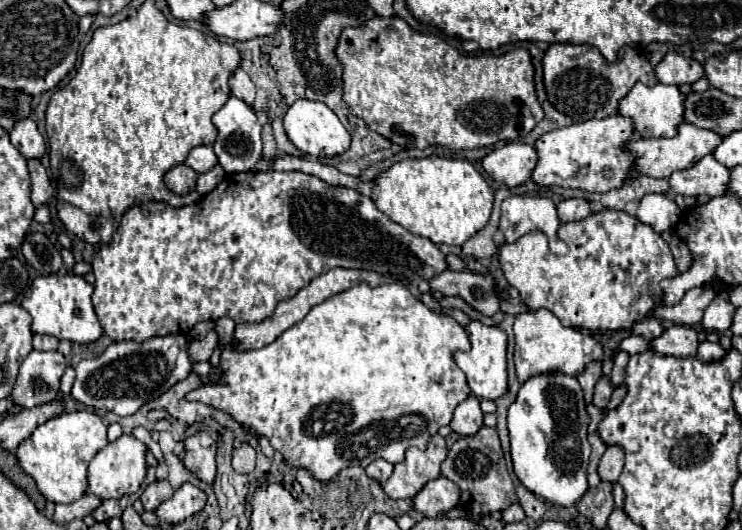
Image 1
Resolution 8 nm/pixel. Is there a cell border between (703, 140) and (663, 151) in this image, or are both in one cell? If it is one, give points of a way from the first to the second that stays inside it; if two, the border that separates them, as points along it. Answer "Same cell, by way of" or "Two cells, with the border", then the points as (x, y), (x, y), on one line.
Same cell, by way of (683, 142)

